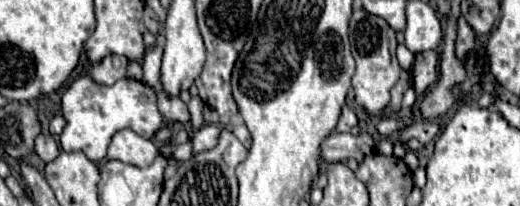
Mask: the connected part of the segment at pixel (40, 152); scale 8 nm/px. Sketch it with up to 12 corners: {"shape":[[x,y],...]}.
{"shape":[[41,134],[35,140],[35,152],[43,162],[59,156],[53,136]]}

